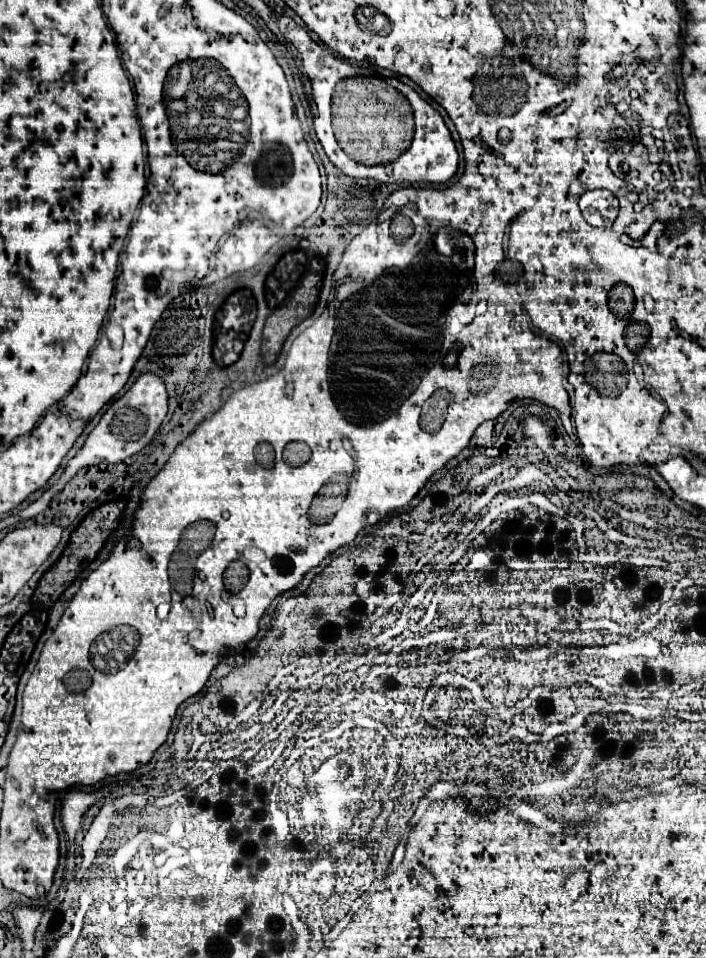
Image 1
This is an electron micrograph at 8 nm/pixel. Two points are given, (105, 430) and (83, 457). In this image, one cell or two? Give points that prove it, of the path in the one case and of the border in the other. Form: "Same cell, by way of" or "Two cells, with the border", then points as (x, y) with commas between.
Same cell, by way of (100, 434)

